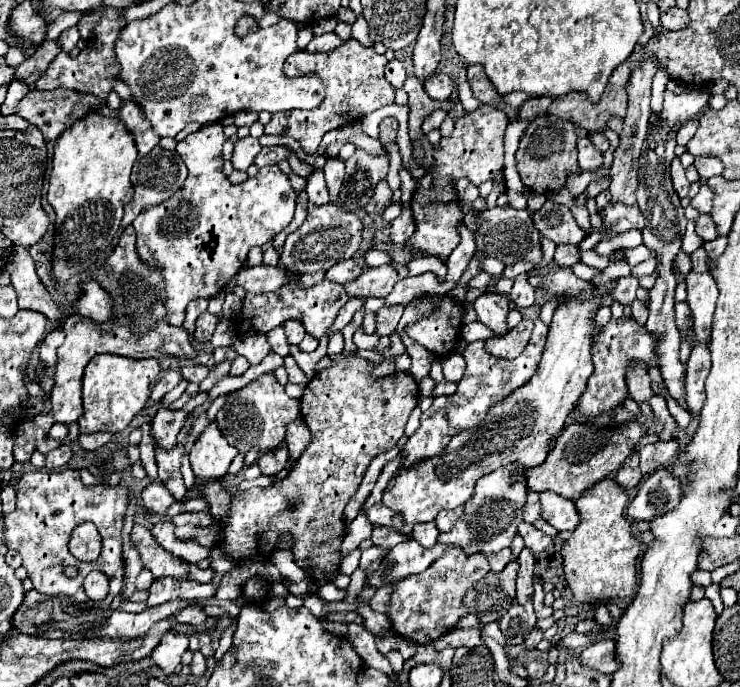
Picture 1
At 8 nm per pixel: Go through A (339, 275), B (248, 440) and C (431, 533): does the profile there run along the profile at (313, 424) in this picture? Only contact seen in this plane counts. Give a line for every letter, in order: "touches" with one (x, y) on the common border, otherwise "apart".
A: apart
B: touches (300, 408)
C: apart

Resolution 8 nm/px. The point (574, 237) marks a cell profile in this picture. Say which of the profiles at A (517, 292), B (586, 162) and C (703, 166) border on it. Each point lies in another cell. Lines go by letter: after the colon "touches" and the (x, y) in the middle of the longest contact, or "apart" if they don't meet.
A: apart
B: apart
C: apart

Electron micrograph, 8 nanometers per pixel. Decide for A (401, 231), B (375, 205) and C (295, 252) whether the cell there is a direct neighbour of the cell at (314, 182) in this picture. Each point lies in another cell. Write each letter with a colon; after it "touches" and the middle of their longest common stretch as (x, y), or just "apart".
A: apart
B: apart
C: touches (320, 204)

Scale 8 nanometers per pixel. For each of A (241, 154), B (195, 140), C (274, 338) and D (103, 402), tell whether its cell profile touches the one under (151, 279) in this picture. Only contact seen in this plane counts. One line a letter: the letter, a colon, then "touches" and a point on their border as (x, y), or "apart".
A: apart
B: touches (162, 275)
C: apart
D: touches (91, 359)

